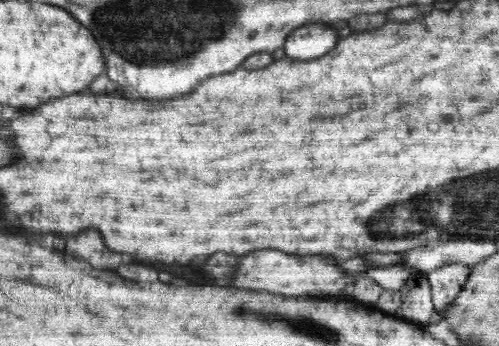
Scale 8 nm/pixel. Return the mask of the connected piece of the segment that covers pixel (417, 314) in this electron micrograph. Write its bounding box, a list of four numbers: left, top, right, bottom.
[397,276,434,327]

